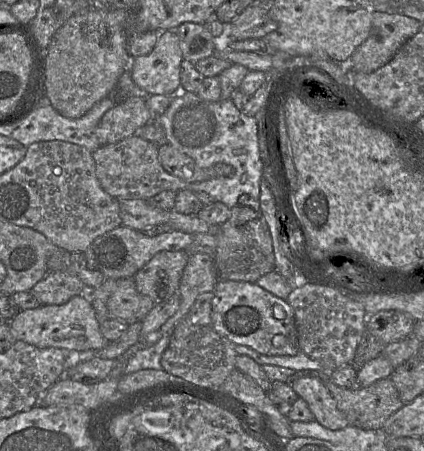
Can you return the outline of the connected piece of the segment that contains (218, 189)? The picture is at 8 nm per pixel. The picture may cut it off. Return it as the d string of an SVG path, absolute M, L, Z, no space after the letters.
M180 91L172 97L167 110L153 121L157 121L163 128L166 142L191 157L198 167L207 169L224 163L235 170L231 178L219 177L190 183L186 190L207 193L229 209L238 205L238 199L242 194L259 200L264 163L260 155L257 122L254 116L240 112L231 99L210 102L201 99L196 93Z

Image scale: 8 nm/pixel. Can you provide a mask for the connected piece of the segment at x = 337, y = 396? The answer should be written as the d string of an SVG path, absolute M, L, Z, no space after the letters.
M322 367L322 370L317 372L318 376L316 377L323 381L331 395L336 400L339 410L345 415L351 426L365 430L382 429L386 420L404 405L390 378L383 378L365 388L353 390L351 388L343 388L334 384L330 380L330 373L333 371L325 371Z

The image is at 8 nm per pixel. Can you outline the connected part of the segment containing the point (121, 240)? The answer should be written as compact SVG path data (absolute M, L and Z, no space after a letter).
M119 226L96 238L85 250L87 267L101 272L105 279L133 278L134 275L148 263L154 255L161 251L182 251L193 242L194 235L181 231L170 231L154 237L146 236L126 226Z

